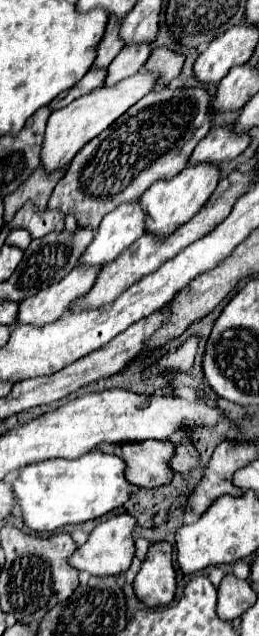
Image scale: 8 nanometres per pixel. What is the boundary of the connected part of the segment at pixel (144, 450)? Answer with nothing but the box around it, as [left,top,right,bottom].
[102,439,176,487]

